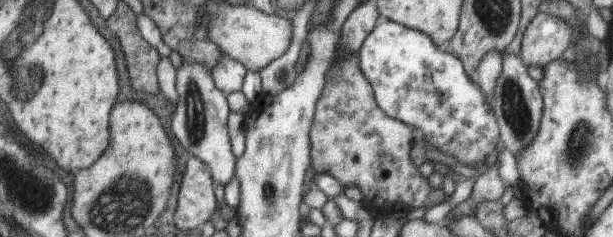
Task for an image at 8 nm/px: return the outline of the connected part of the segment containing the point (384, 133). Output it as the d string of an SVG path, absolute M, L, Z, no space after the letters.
M336 52L332 66L328 70L327 86L316 104L315 122L312 128L312 166L317 173L329 174L343 186L359 188L364 202L371 210L378 212L378 217L387 216L395 206L406 206L407 209L430 208L448 200L452 186L443 194L442 188L433 188L419 168L411 160L411 148L414 146L415 128L393 119L380 108L373 91L373 84L361 72L359 63L349 52Z

